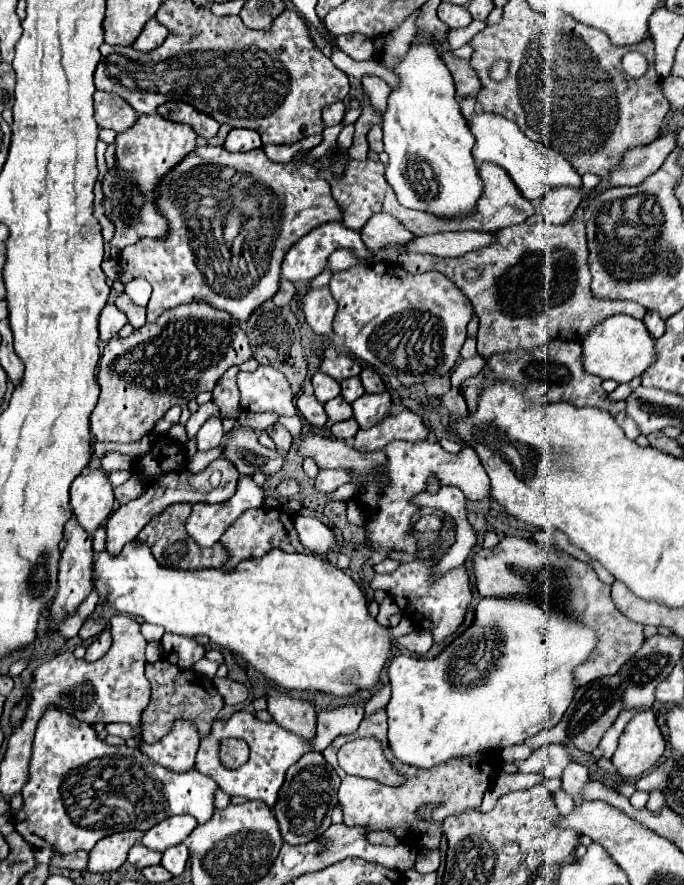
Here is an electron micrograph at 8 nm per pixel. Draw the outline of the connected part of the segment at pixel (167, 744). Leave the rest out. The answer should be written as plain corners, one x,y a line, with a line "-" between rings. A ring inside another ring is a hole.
180,719
174,724
172,732
168,732
168,736
164,736
152,746
144,744
140,750
156,764
168,770
188,772
194,768
198,744
200,744
200,736
196,732
196,726
188,724
188,720

